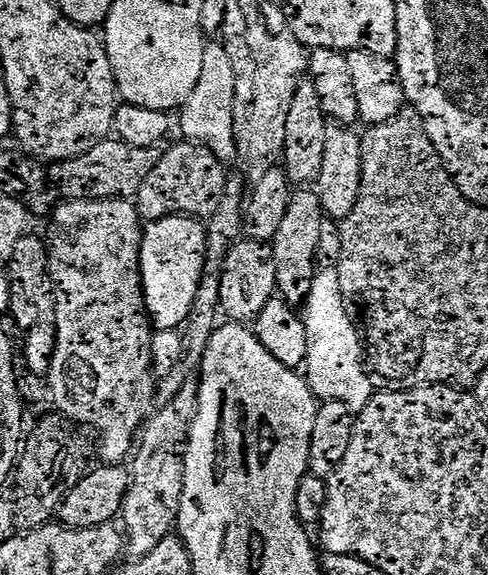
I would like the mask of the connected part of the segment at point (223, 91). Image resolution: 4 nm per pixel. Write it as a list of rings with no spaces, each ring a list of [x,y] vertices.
[[[205,44],[202,55],[202,76],[198,87],[186,103],[178,110],[178,129],[184,132],[185,142],[206,147],[222,163],[235,162],[236,144],[234,143],[234,91],[236,76],[232,66],[233,54],[227,53],[220,45]]]

